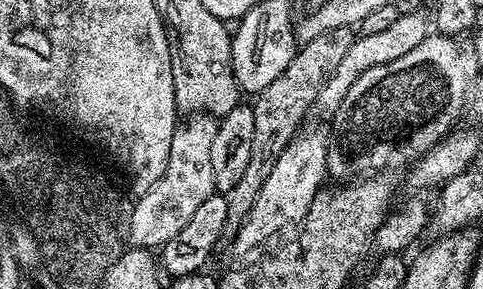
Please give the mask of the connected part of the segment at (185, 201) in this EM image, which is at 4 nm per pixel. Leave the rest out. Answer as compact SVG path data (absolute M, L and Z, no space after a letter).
M195 116L190 120L184 121L184 124L176 125L173 132L173 144L169 144L169 164L165 164L165 172L161 172L161 180L157 180L157 184L153 184L153 188L149 188L149 192L138 195L137 201L131 208L131 223L129 224L129 242L135 248L162 248L166 242L173 240L173 236L177 236L177 232L181 232L181 228L185 228L185 223L192 218L197 212L197 207L202 204L204 200L209 200L211 194L216 193L215 181L213 180L213 152L211 151L211 141L219 127L218 121L211 116Z

